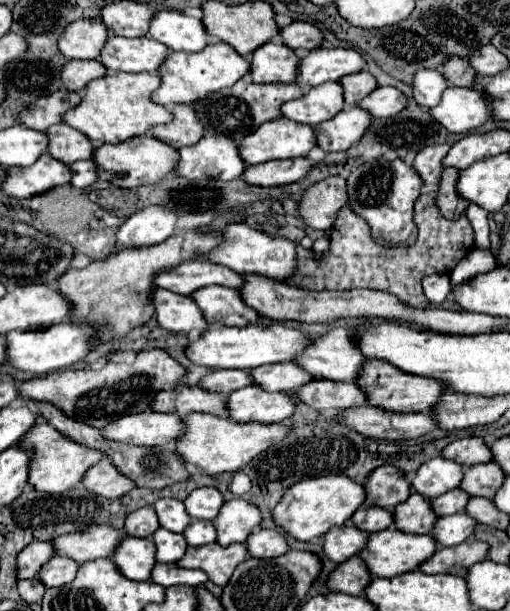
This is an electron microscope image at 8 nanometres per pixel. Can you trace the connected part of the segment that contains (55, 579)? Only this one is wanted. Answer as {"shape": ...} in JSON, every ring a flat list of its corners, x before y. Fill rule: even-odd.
{"shape":[[55,555,51,561,47,561,39,573,39,579,43,581,45,587,61,587,71,583,71,579,75,579,79,569,79,563,75,563,69,557,63,555]]}

